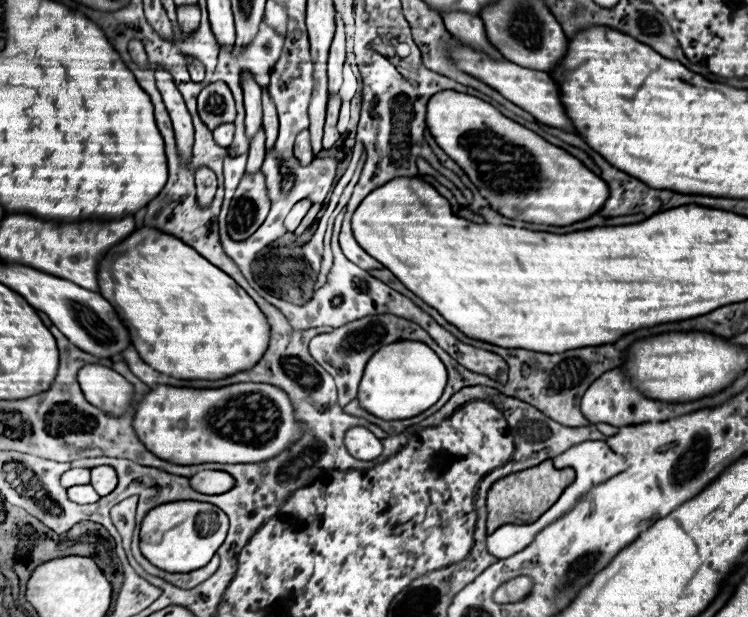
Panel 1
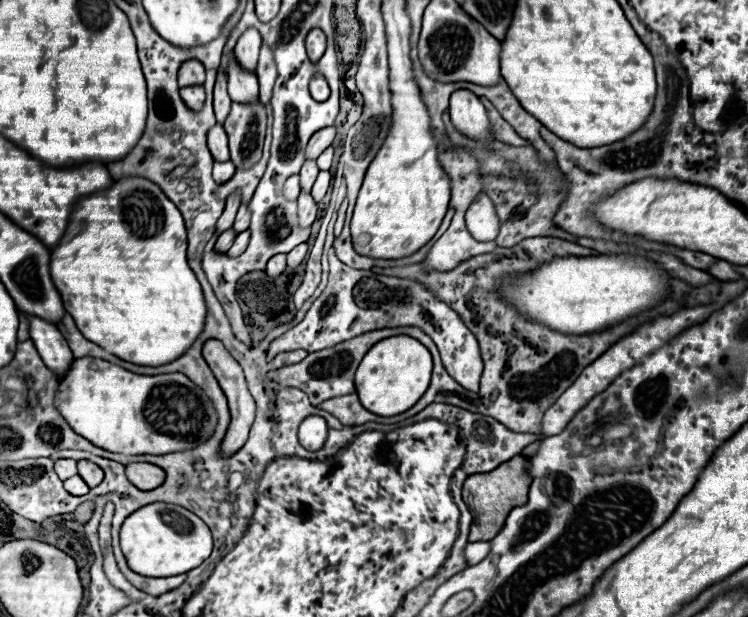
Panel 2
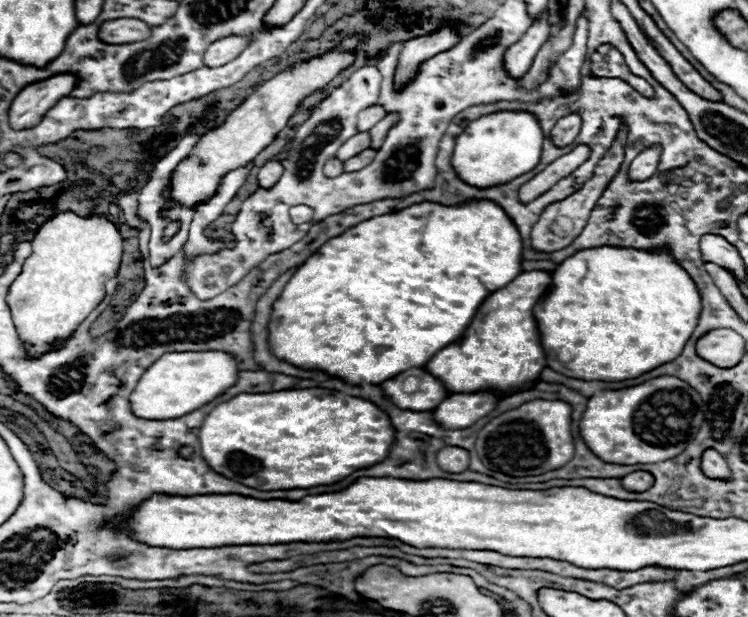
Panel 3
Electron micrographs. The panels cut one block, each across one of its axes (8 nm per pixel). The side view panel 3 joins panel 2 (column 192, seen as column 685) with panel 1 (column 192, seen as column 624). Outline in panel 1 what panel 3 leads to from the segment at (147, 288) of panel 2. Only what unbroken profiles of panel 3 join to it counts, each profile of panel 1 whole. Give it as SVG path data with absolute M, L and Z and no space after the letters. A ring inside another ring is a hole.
M144 226L110 248L98 262L98 292L116 308L140 358L180 380L220 380L252 368L268 348L270 326L256 302L220 268L176 236Z

